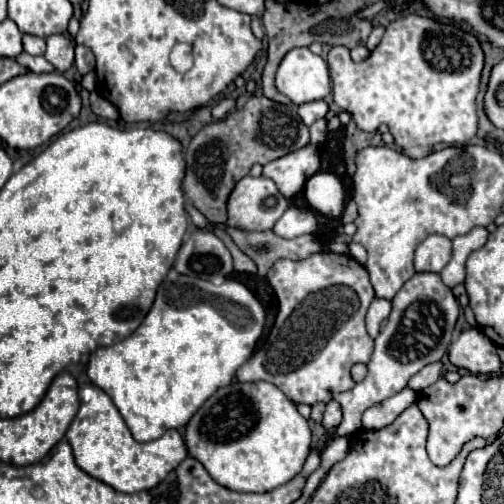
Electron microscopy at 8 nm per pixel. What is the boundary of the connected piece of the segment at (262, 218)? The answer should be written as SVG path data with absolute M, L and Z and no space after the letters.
M242 177L226 201L226 227L236 227L242 231L268 231L280 219L280 215L288 209L288 201L278 193L272 179L266 177Z

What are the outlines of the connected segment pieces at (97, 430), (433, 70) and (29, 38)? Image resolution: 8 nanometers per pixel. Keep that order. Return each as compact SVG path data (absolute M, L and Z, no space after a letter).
M94 385L80 389L80 409L66 431L66 439L72 445L76 465L90 477L110 485L120 493L150 491L162 485L188 455L184 437L176 429L168 429L160 439L150 443L134 441L112 399Z
M408 15L390 23L380 45L360 63L350 59L350 51L346 47L332 47L328 53L334 103L340 109L350 111L362 131L376 131L382 123L386 123L396 145L400 145L408 157L428 155L436 143L460 145L476 137L478 119L474 99L480 85L482 65L484 53L474 35L462 31L454 23L438 23L420 15Z
M24 35L22 43L24 43L24 51L30 55L44 55L46 51L46 41L36 35Z

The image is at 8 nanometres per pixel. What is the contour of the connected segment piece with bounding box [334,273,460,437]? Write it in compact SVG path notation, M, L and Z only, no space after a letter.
M416 273L410 281L406 281L394 295L392 313L376 337L374 353L370 357L364 381L360 381L352 391L334 395L344 411L344 419L334 433L338 433L338 437L344 437L358 431L362 427L360 417L368 407L382 403L384 399L402 391L408 385L410 377L416 375L424 365L440 361L448 349L448 343L452 341L458 313L458 301L452 295L450 287L442 283L438 273Z

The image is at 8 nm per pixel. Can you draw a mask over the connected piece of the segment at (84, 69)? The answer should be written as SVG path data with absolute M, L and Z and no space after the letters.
M76 45L76 63L74 65L76 65L80 75L86 75L86 73L94 71L96 69L96 61L94 61L92 51L88 47L84 47L84 45Z

